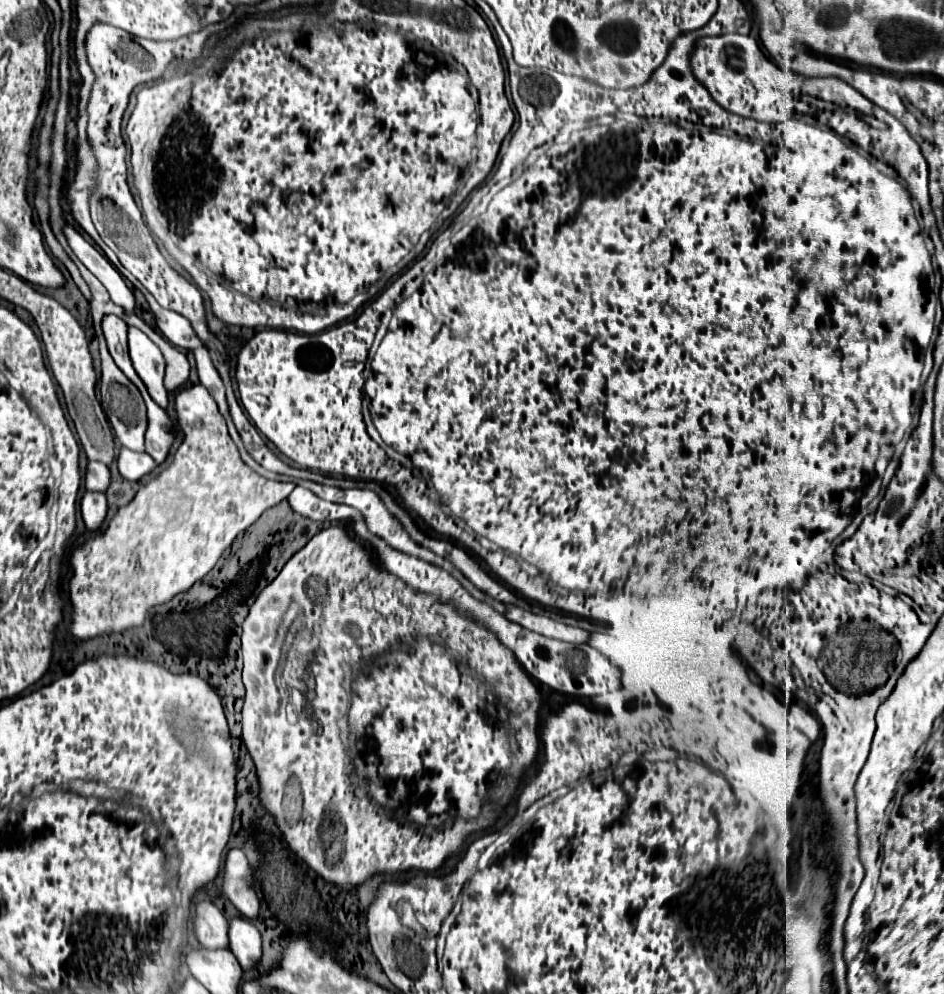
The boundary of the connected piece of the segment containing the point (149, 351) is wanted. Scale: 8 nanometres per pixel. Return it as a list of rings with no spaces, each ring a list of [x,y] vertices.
[[[129,327],[129,357],[151,399],[159,407],[167,407],[167,389],[163,387],[163,355],[145,333],[137,331],[137,327]]]

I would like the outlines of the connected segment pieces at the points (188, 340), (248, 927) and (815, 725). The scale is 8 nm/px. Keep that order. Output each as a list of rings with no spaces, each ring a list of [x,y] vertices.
[[[141,289],[149,307],[151,307],[151,313],[155,315],[155,321],[157,321],[157,327],[159,331],[163,333],[163,337],[167,337],[173,345],[181,347],[181,349],[195,349],[195,347],[201,347],[201,339],[195,335],[191,323],[181,317],[179,313],[175,311],[167,311],[163,309],[145,289]]]
[[[245,917],[229,919],[229,949],[243,969],[251,969],[261,957],[261,935]]]
[[[789,705],[789,725],[799,729],[803,735],[807,735],[809,741],[815,741],[819,737],[819,721],[813,717],[811,711],[803,709],[801,705]]]

